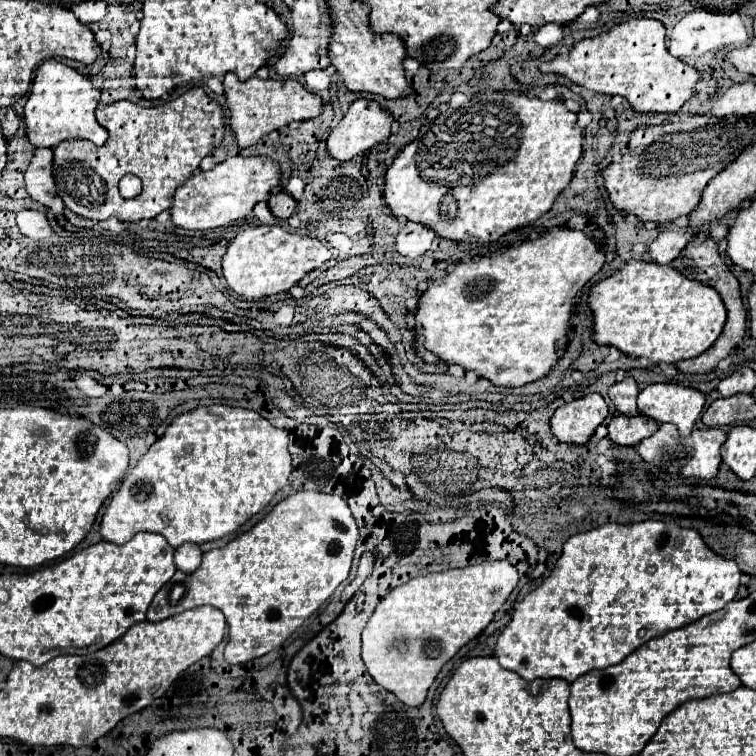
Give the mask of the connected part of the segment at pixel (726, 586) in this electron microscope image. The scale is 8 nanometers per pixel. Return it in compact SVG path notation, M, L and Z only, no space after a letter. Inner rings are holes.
M642 521L632 525L606 523L566 541L566 549L552 573L514 607L510 623L498 637L494 655L504 669L518 673L526 681L536 677L558 677L572 683L592 669L606 669L620 663L628 653L654 637L720 611L734 599L740 577L742 573L736 561L724 559L708 549L694 529L678 525L678 535L672 537L664 521Z

